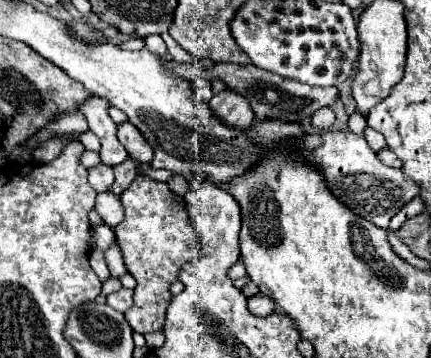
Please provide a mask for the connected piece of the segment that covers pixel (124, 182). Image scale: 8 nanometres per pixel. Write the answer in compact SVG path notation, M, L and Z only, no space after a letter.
M128 158L128 160L124 160L122 164L114 166L114 176L116 176L116 180L114 180L114 184L110 186L110 190L108 190L108 192L112 192L112 194L120 196L120 194L130 186L130 182L138 176L134 160L130 160L130 158Z

